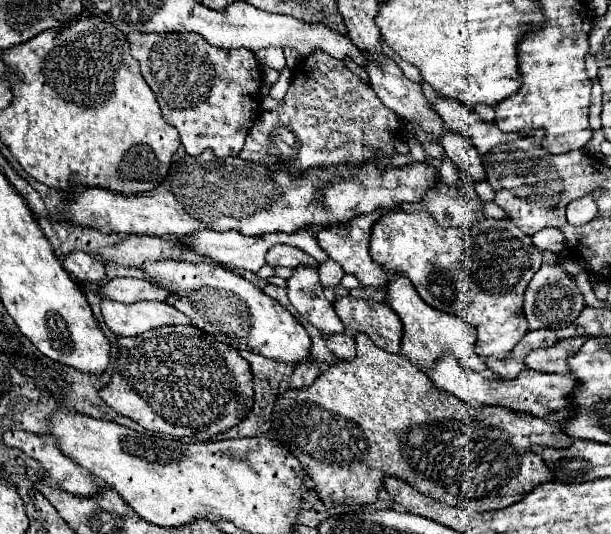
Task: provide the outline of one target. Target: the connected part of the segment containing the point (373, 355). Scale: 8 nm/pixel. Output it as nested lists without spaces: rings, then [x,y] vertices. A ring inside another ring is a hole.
[[[359,334],[357,336],[357,356],[353,360],[341,360],[331,364],[325,372],[321,372],[315,382],[309,388],[285,388],[281,394],[277,394],[277,400],[273,404],[273,412],[271,412],[271,432],[275,434],[275,438],[281,442],[283,448],[287,448],[303,466],[305,476],[311,478],[313,482],[313,490],[317,492],[317,496],[321,498],[321,502],[329,508],[335,504],[371,504],[377,500],[377,490],[379,484],[383,480],[383,476],[395,476],[405,480],[407,484],[411,484],[417,492],[439,500],[443,504],[449,506],[463,506],[463,508],[471,508],[477,512],[489,512],[489,510],[499,510],[505,506],[511,506],[511,502],[521,500],[523,492],[529,492],[529,488],[535,488],[537,484],[549,482],[553,480],[549,468],[543,464],[541,456],[531,452],[531,446],[551,446],[551,448],[567,448],[573,440],[563,432],[563,428],[559,424],[549,424],[543,418],[537,416],[529,416],[523,412],[515,412],[503,406],[475,406],[475,404],[467,404],[463,400],[459,400],[457,396],[451,396],[439,388],[435,388],[429,378],[421,372],[421,368],[417,368],[415,364],[411,364],[405,356],[401,354],[391,354],[385,352],[383,348],[377,348],[367,334]]]

